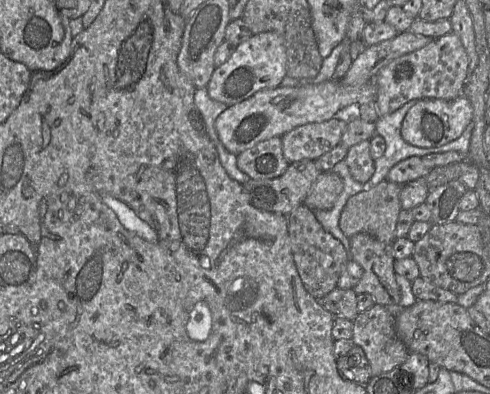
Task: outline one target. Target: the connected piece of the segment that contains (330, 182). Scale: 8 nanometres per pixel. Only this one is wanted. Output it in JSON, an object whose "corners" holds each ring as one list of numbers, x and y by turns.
{"corners":[[321,172,303,200,312,211,331,209,343,190,341,177,332,172]]}

